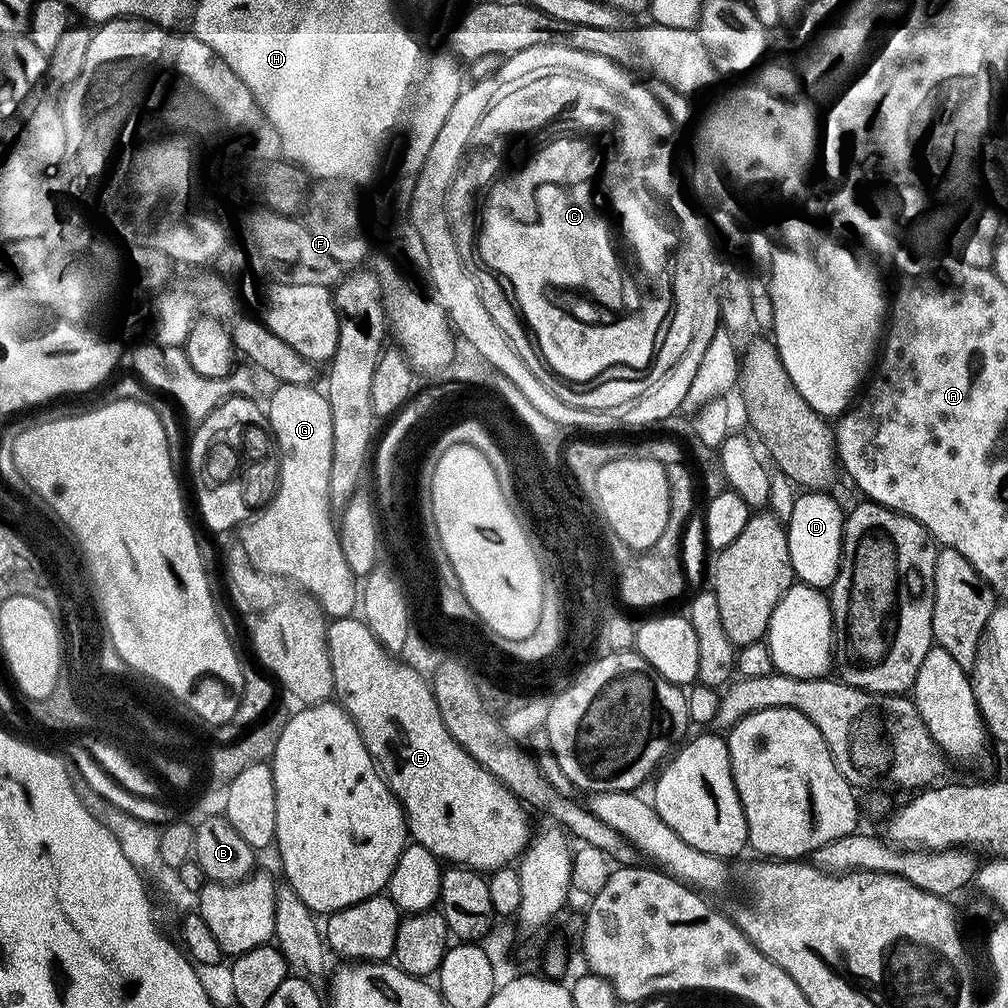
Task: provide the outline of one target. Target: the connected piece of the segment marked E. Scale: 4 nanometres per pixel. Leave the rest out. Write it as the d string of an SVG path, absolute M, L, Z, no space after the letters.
M355 615L341 616L328 624L328 653L335 699L356 723L372 761L380 769L388 789L400 801L408 822L409 837L415 843L426 846L426 850L433 852L440 861L472 868L481 874L491 874L519 861L534 832L534 828L528 825L529 813L503 782L484 769L454 740L443 724L431 683L390 654L389 649L383 648L363 619Z

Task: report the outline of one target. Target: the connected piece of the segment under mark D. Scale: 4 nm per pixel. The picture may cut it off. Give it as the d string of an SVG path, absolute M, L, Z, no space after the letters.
M801 491L794 502L794 510L790 520L786 523L788 531L788 549L790 550L790 562L795 579L802 584L808 584L811 588L827 590L831 588L834 578L840 569L840 551L844 545L844 518L845 509L840 509L840 504L834 497L828 496L827 491L810 492Z

